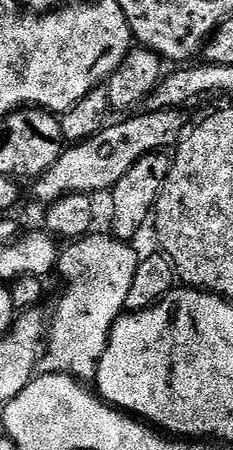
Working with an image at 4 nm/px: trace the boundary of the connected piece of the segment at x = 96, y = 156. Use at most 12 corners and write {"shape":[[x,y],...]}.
{"shape":[[182,109],[135,112],[68,145],[36,200],[98,196],[174,147]]}

